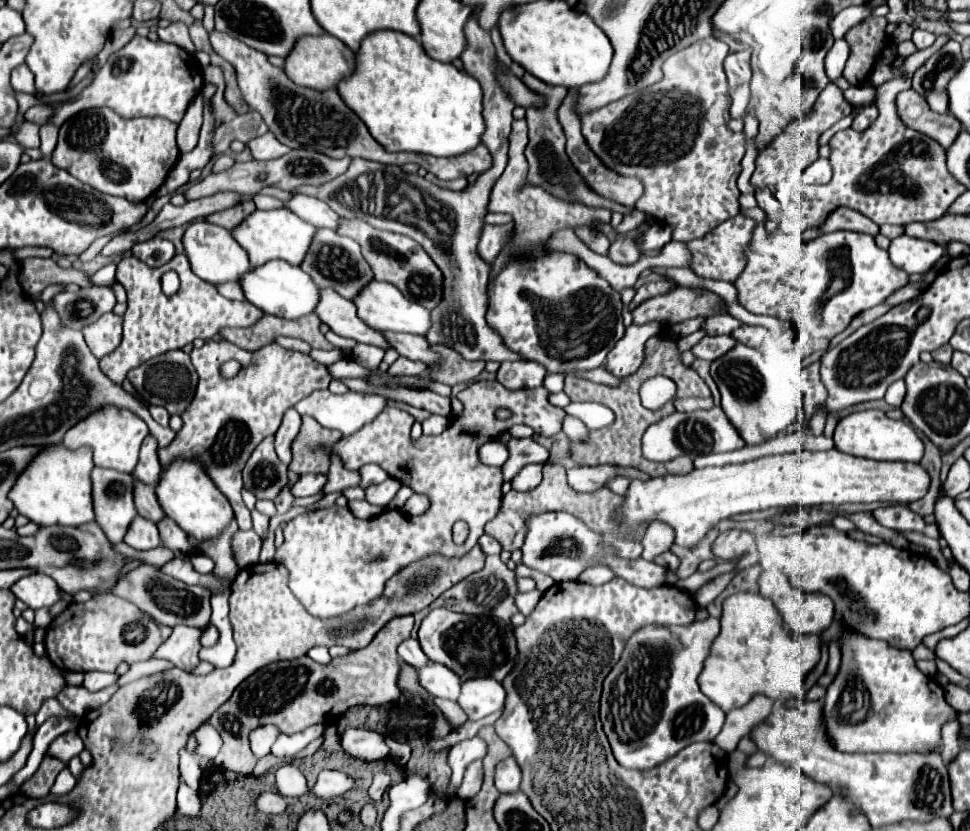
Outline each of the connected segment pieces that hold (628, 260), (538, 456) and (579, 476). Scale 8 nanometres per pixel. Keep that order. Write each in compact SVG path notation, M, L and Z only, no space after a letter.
M632 239L616 240L610 246L608 256L618 264L634 264L641 256Z
M504 432L498 440L506 444L510 452L508 460L502 466L504 480L512 480L528 464L544 464L548 460L548 450L532 438L514 438L508 432Z
M582 466L582 468L572 468L568 470L568 484L578 490L578 492L594 492L602 486L606 486L606 482L610 478L616 476L624 476L628 480L648 480L648 476L640 470L634 468L622 468L622 466Z

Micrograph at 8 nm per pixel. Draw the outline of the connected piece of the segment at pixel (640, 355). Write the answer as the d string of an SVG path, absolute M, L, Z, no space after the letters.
M656 320L646 322L642 326L632 324L630 328L626 328L624 338L606 356L608 372L612 372L614 376L628 376L628 374L636 372L638 366L644 360L644 344L646 344L646 340L660 334L662 328L664 326L660 322L656 322Z

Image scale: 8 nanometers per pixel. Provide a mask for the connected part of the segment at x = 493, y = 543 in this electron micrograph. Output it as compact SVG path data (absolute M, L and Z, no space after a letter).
M488 534L480 536L478 544L482 546L482 550L484 550L486 554L500 554L500 552L502 552L502 546L500 546L500 542L498 542L498 540L494 540L494 538L492 538L492 536L488 536Z

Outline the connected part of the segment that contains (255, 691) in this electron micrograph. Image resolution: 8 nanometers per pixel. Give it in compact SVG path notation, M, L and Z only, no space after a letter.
M412 616L394 618L374 636L366 648L350 652L348 656L332 658L332 662L326 666L310 660L308 656L302 656L292 662L270 664L252 674L246 682L240 684L240 688L234 690L232 704L230 700L224 702L208 718L208 724L214 726L224 740L224 768L248 774L248 732L258 726L274 724L284 732L298 732L312 724L334 724L332 720L358 704L380 706L396 700L400 696L396 686L400 672L396 648L402 638L410 636L412 626Z

